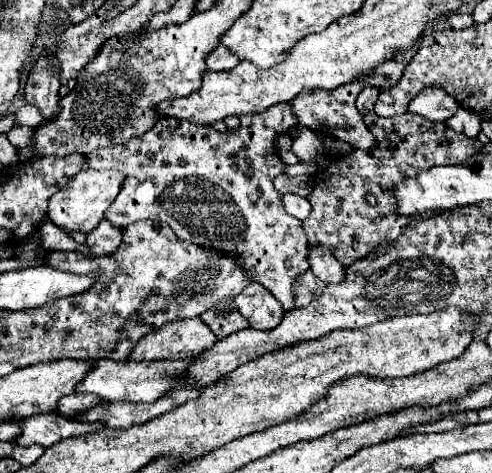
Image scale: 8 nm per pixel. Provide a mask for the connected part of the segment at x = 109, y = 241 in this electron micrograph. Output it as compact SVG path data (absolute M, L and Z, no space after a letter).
M102 220L96 230L92 230L88 234L86 244L92 248L92 252L96 256L104 256L104 254L112 254L120 244L122 244L122 230L116 230L110 222Z

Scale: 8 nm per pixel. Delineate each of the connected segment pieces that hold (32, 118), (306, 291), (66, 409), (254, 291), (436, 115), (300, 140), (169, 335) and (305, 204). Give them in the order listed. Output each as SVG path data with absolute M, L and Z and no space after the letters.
M24 104L22 108L16 110L16 124L26 124L30 128L36 128L44 122L44 114L40 112L40 108L36 104Z
M306 270L304 274L300 274L300 278L294 280L292 290L294 290L296 308L304 308L326 290L326 284L320 278L316 278L312 270Z
M70 394L70 396L64 396L60 398L58 402L58 412L64 414L64 416L72 416L72 414L78 414L78 412L86 412L88 408L100 404L102 400L98 398L92 398L92 394Z
M252 282L236 296L236 306L238 312L256 330L272 330L280 324L280 318L284 316L280 302L258 282Z
M428 86L410 102L410 112L432 122L446 122L458 110L458 102L440 86Z
M298 126L298 136L294 138L294 144L292 144L292 152L296 154L296 158L300 162L314 162L320 150L322 150L320 136L304 126Z
M196 316L188 320L174 320L164 324L160 330L144 336L134 352L132 360L184 360L204 346L212 346L216 336L212 330Z
M284 194L280 198L280 202L282 202L284 210L288 214L292 214L294 218L298 218L298 220L304 220L308 216L308 212L310 212L310 202L306 198L298 196L298 194Z

